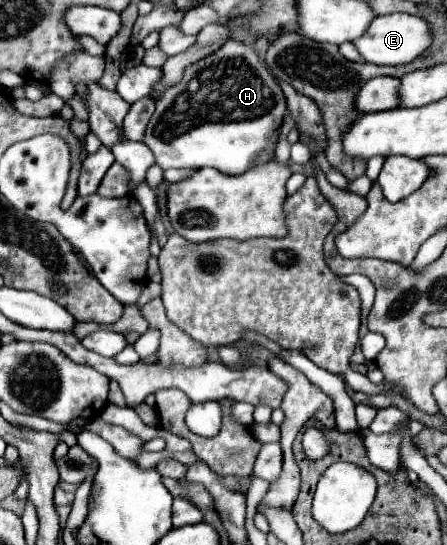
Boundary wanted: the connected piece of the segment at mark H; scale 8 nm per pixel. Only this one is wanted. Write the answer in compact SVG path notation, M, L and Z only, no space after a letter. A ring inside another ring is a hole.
M230 39L214 55L188 65L182 79L160 93L142 143L150 147L162 169L214 167L226 175L242 175L260 153L276 149L278 129L286 113L286 97L256 51L242 41ZM204 117L232 119L204 123Z

